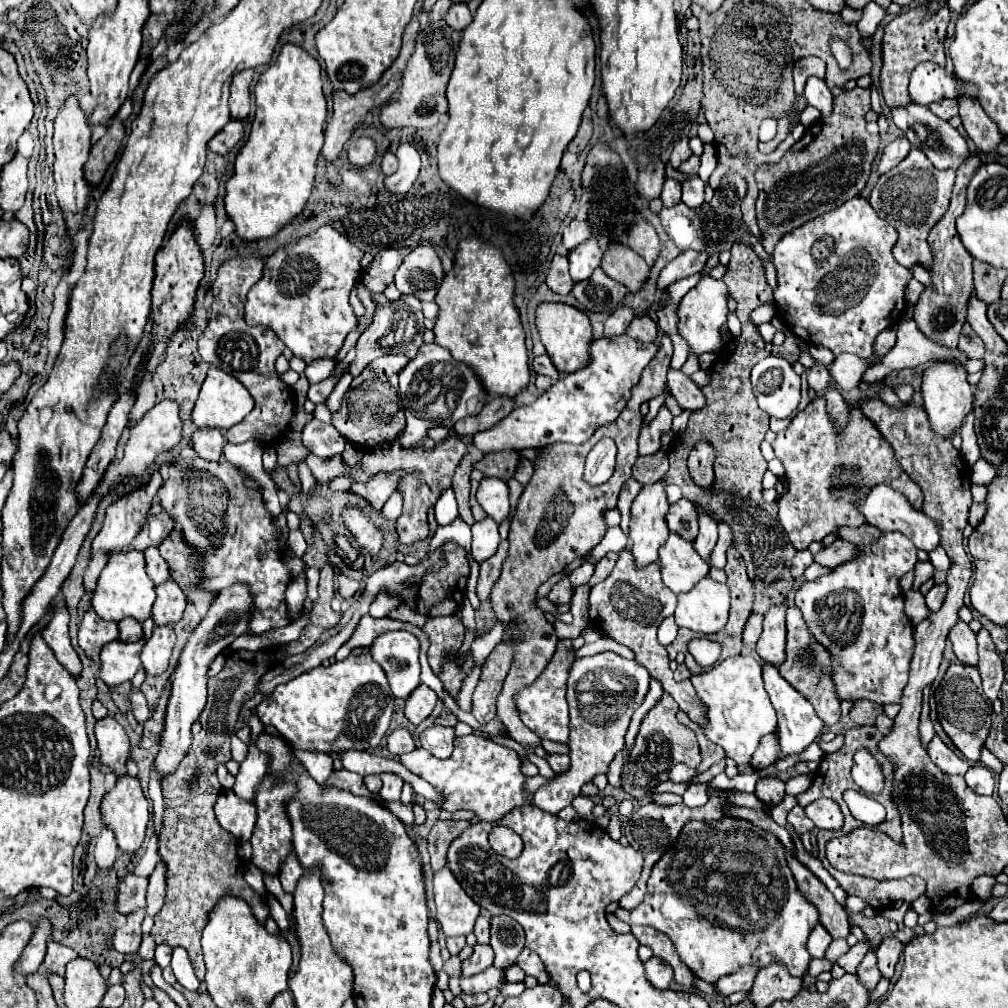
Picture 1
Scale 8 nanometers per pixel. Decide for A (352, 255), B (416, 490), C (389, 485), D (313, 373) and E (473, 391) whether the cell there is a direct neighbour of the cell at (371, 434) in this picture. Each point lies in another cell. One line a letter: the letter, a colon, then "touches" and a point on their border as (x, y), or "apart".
A: apart
B: touches (379, 445)
C: apart
D: apart
E: touches (398, 390)

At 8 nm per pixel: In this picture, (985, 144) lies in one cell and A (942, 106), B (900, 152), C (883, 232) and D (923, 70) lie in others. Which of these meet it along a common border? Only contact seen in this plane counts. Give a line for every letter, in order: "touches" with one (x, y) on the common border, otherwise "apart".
A: touches (958, 106)
B: apart
C: apart
D: touches (967, 98)

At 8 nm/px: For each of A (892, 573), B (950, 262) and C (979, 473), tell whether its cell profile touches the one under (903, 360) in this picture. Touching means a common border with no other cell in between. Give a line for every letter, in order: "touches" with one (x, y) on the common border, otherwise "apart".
A: apart
B: touches (930, 339)
C: apart

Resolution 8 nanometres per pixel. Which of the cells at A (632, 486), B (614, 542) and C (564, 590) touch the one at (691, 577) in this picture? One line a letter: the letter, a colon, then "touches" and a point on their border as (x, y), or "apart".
A: apart
B: apart
C: apart

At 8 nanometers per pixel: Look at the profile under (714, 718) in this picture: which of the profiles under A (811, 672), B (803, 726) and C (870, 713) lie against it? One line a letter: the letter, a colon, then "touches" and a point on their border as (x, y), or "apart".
A: apart
B: touches (768, 695)
C: apart

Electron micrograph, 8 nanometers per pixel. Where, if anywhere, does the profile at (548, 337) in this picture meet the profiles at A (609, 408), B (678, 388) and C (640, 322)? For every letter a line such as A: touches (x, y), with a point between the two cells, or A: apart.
A: touches (585, 365)
B: apart
C: apart

